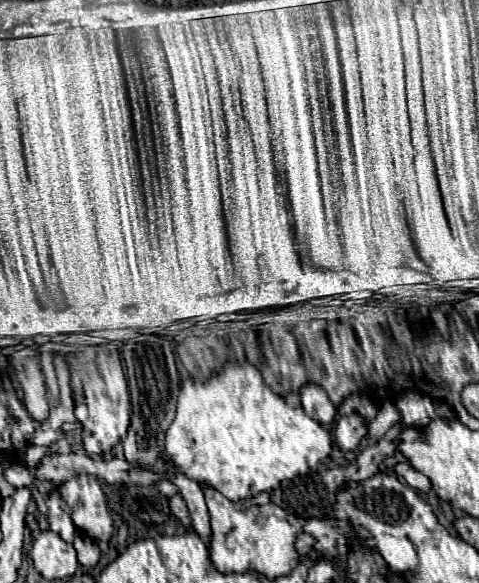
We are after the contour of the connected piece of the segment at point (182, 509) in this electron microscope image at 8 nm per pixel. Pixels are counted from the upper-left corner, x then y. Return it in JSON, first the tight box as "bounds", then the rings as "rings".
{"bounds":[170,494,190,526],"rings":[[[176,494],[172,500],[170,500],[170,514],[184,526],[190,526],[190,516],[188,516],[188,508],[186,508],[186,502]]]}

